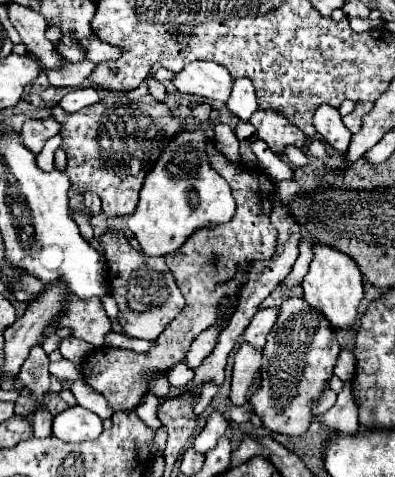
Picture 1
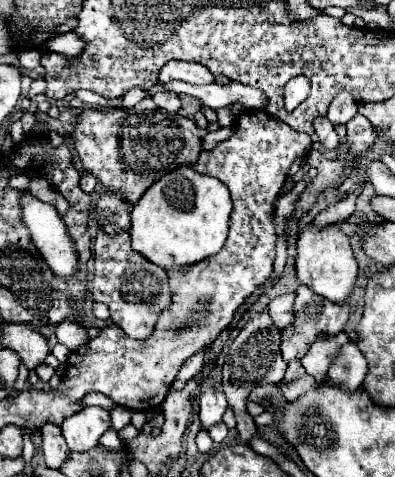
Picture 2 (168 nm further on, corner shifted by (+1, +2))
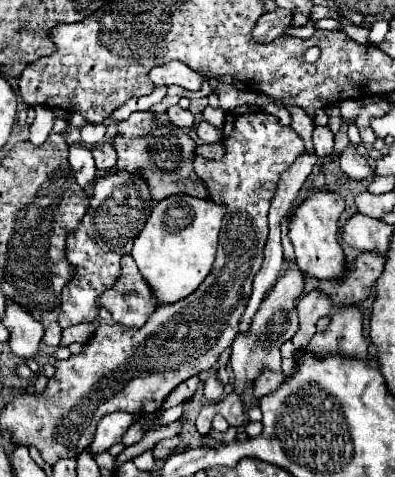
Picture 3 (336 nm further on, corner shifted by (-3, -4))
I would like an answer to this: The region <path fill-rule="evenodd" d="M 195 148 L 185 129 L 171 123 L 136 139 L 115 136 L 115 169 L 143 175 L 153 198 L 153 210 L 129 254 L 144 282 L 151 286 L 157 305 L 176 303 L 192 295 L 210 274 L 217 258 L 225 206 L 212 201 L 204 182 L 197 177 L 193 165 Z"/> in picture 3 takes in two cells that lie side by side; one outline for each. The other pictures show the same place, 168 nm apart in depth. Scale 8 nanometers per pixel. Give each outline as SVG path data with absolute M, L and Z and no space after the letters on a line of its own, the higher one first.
M171 123L167 126L160 126L152 134L136 139L116 135L117 163L115 169L143 175L148 183L154 204L180 194L209 200L211 197L208 189L194 171L195 148L194 140L185 132L185 129L178 128Z
M174 195L153 205L148 221L134 239L130 256L144 282L151 286L157 305L183 300L207 278L217 258L225 206L188 195Z

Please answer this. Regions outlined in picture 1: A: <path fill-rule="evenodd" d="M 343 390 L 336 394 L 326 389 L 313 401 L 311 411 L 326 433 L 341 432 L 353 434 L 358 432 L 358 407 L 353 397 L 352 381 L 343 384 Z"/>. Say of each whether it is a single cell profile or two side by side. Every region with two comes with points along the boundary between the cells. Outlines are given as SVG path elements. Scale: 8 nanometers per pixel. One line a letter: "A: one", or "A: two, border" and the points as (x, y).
A: two, border (337, 394), (333, 404), (316, 417)

